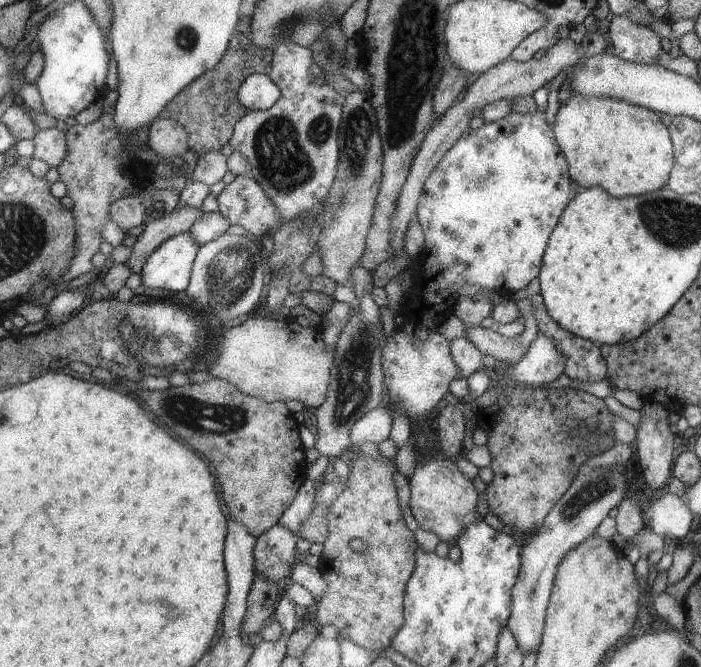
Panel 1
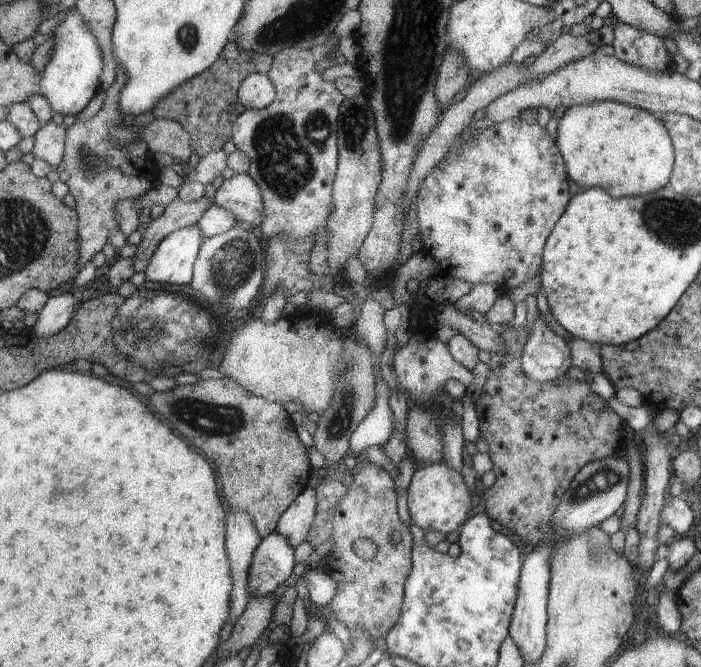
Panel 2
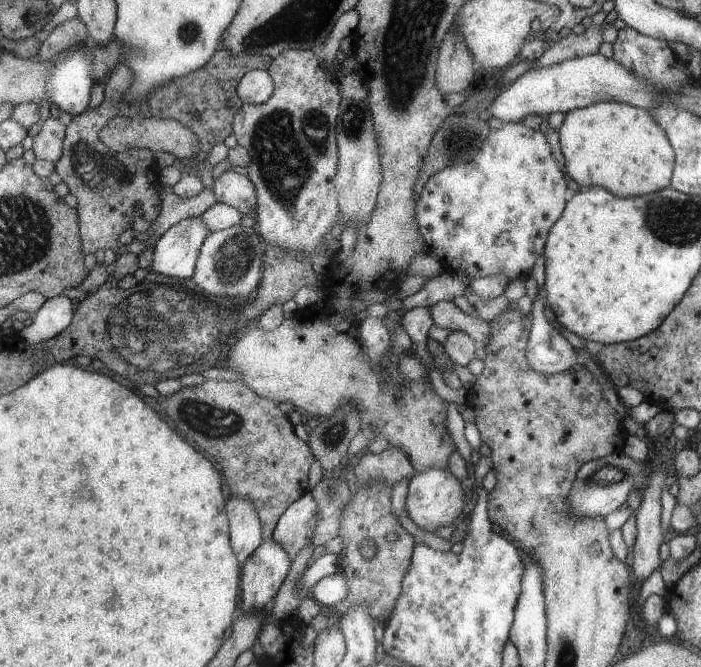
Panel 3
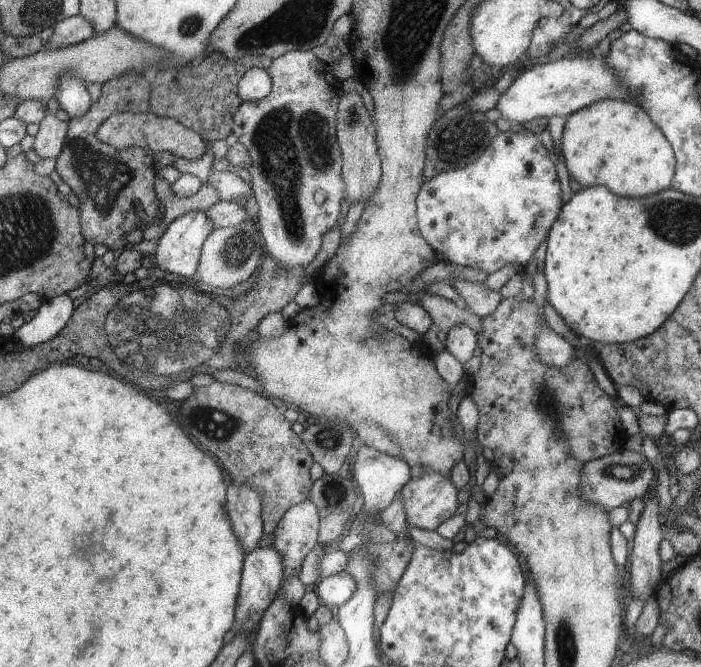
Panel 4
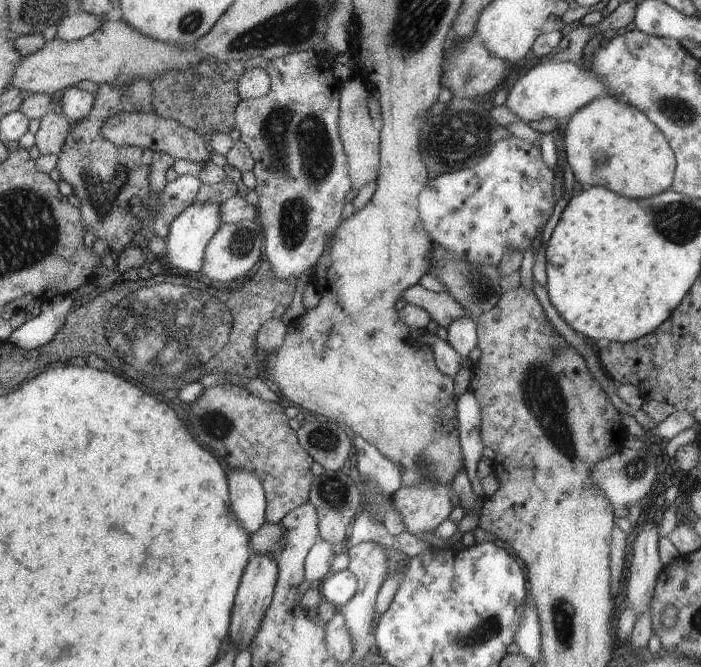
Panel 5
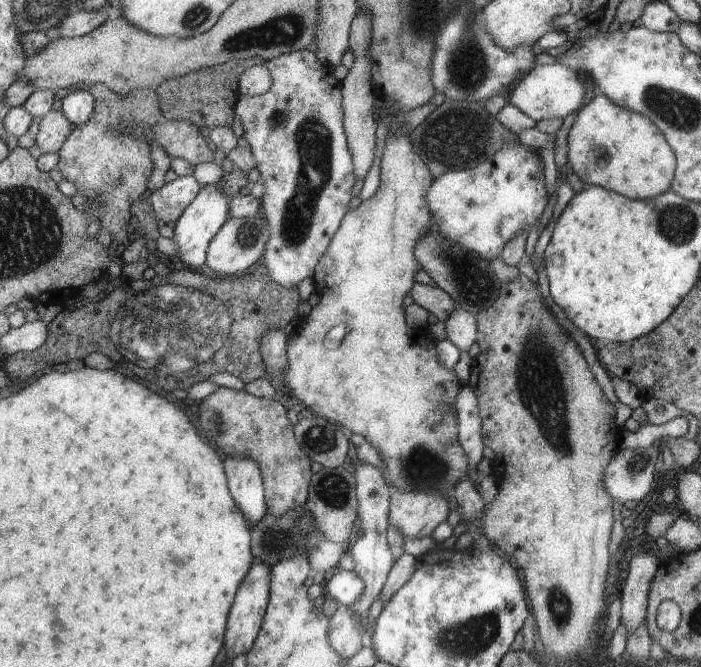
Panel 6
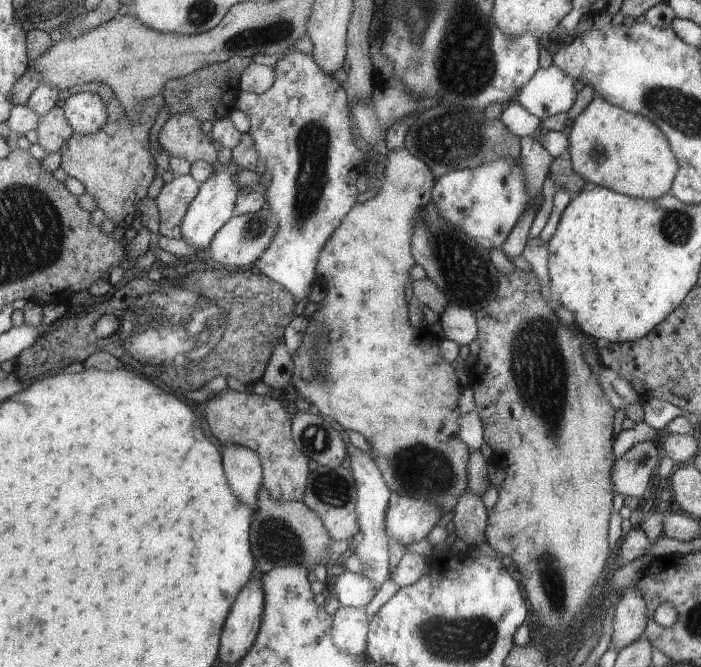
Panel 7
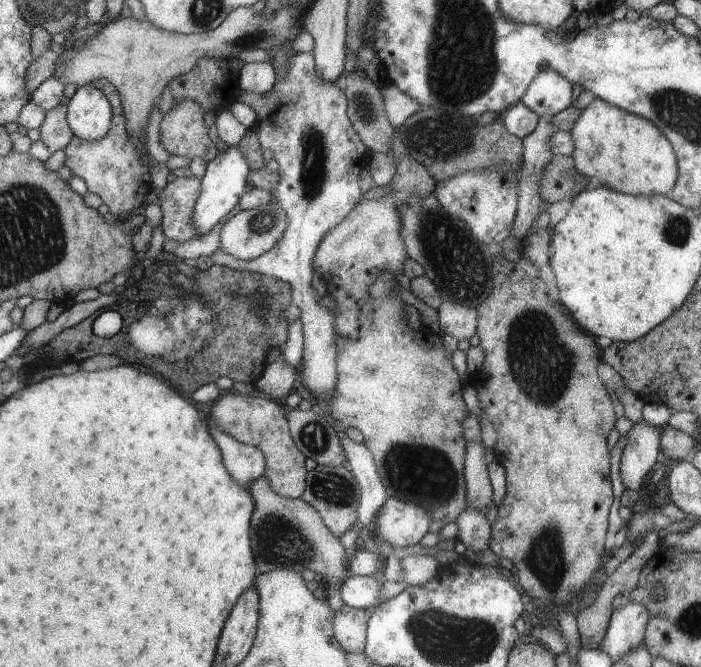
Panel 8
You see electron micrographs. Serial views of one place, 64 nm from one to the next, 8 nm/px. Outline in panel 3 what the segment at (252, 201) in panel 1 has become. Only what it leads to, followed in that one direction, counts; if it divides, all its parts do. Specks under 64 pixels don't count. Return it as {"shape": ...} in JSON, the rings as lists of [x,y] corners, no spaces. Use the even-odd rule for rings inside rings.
{"shape":[[[226,170],[213,185],[217,202],[236,207],[246,216],[254,216],[258,212],[258,193],[249,176]]]}

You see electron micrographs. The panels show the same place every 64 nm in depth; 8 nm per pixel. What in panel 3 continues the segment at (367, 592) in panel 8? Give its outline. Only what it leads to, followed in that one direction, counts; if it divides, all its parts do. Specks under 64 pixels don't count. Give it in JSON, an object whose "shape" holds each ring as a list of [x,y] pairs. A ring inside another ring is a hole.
{"shape":[[[326,572],[311,588],[310,597],[323,609],[331,610],[338,602],[342,602],[348,596],[348,582],[344,576],[340,576],[338,572]]]}

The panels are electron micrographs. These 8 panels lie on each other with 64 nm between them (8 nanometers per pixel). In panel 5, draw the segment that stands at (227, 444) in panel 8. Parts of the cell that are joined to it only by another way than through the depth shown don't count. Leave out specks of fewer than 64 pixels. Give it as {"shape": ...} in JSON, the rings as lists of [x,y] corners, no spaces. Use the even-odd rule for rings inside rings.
{"shape":[[[228,468],[228,486],[230,508],[232,508],[234,516],[236,516],[236,520],[242,524],[242,528],[252,537],[252,534],[256,534],[266,520],[267,500],[262,482],[254,472],[250,472],[246,468],[244,470]]]}

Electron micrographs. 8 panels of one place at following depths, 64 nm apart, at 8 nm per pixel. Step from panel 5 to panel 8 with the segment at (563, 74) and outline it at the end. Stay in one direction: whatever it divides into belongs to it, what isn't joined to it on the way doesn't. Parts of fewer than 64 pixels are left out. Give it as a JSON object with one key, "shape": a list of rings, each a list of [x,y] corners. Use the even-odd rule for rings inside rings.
{"shape":[[[541,70],[520,101],[539,118],[554,117],[571,106],[571,86],[561,73]]]}

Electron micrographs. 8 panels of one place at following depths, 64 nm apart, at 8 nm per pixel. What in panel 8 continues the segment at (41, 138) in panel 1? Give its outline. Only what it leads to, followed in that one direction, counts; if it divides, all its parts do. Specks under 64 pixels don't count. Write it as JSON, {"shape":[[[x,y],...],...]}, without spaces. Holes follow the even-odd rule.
{"shape":[[[65,104],[53,108],[41,128],[43,142],[52,153],[67,149],[77,135],[69,120],[69,108],[70,106]]]}

